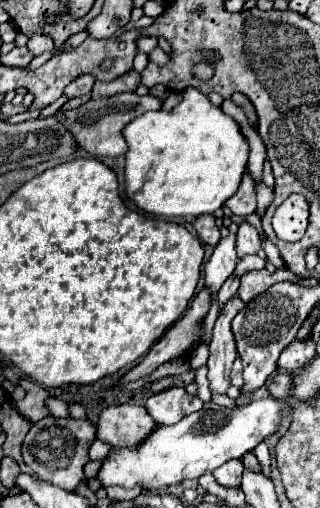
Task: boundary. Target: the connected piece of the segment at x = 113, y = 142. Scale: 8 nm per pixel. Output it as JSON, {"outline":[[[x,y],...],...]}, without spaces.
{"outline":[[[120,93],[120,95],[114,95],[110,99],[98,99],[98,101],[88,101],[86,105],[74,109],[74,111],[64,111],[66,119],[66,127],[74,133],[76,137],[76,143],[78,147],[82,147],[84,151],[92,153],[92,155],[104,155],[104,157],[118,157],[118,155],[124,155],[128,151],[128,145],[126,145],[126,139],[122,135],[124,127],[144,115],[146,111],[156,111],[162,107],[162,101],[154,95],[136,95],[136,93]]]}

